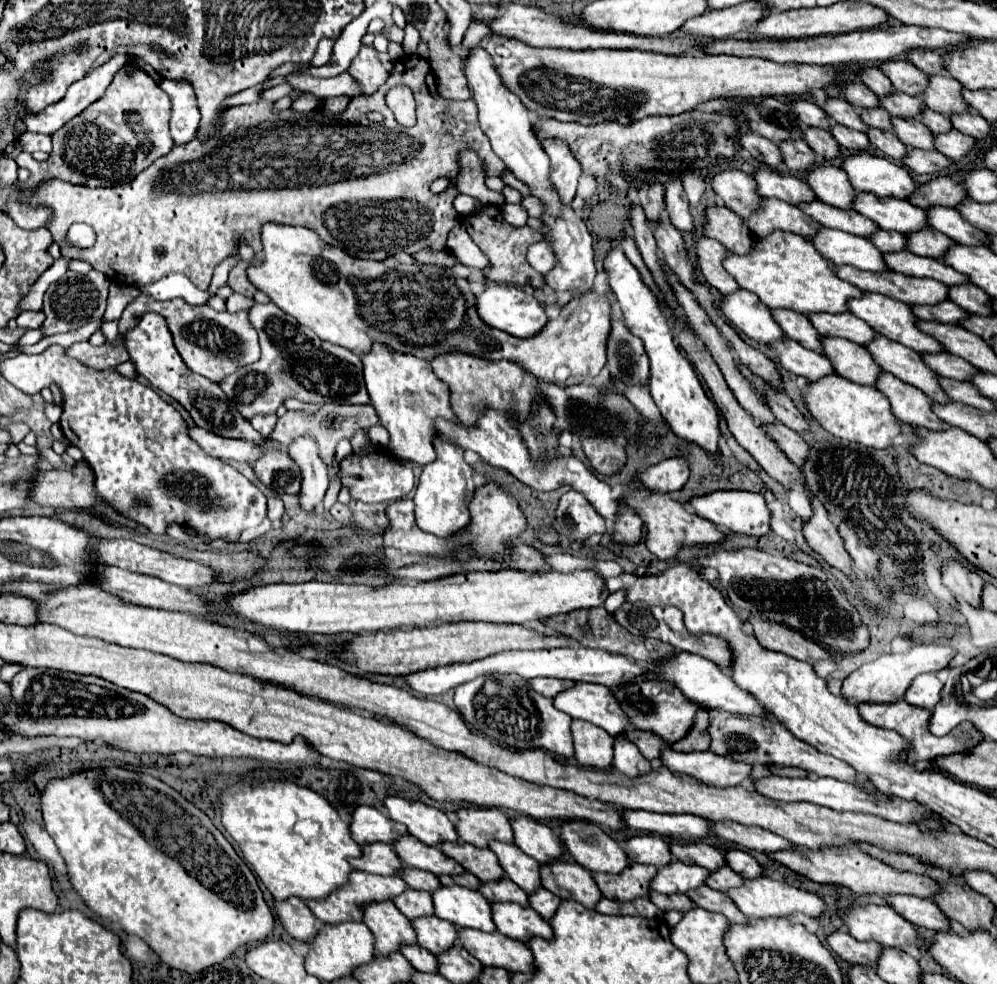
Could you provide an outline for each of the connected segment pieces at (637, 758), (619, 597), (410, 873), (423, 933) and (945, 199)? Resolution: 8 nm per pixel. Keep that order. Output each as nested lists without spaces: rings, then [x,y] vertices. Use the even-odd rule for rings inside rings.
[[[624,736],[614,740],[614,760],[612,760],[614,768],[618,768],[620,772],[624,772],[626,776],[642,776],[646,772],[650,772],[652,764],[640,754],[640,750],[636,748],[636,744],[632,744],[630,740],[624,740]]]
[[[619,590],[610,594],[604,602],[604,607],[609,613],[614,613],[626,601],[626,591]]]
[[[402,866],[400,872],[396,872],[396,876],[404,878],[404,882],[414,888],[414,890],[426,890],[426,892],[434,892],[436,888],[440,888],[440,882],[434,874],[430,872],[422,872],[418,868],[408,868],[408,866]]]
[[[420,916],[412,922],[412,928],[416,928],[418,944],[432,954],[440,954],[448,950],[456,942],[456,928],[452,922],[440,920],[438,916]]]
[[[938,176],[926,184],[918,184],[916,196],[912,196],[912,200],[908,202],[926,210],[936,204],[954,208],[956,204],[960,204],[960,200],[968,200],[966,190],[960,184],[952,182],[948,176]]]

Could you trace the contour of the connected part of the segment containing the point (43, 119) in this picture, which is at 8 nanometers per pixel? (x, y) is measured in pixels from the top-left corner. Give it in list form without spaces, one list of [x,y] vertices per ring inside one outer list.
[[[116,54],[116,56],[112,56],[108,62],[104,62],[104,64],[98,66],[96,70],[92,70],[88,76],[84,76],[84,78],[78,80],[78,82],[74,82],[74,84],[68,88],[66,96],[64,96],[60,102],[56,102],[56,104],[52,104],[52,106],[48,106],[48,108],[44,108],[44,110],[40,110],[40,112],[32,112],[32,110],[28,110],[28,108],[24,106],[22,100],[16,100],[16,114],[26,122],[26,126],[28,126],[30,132],[54,134],[64,122],[70,122],[70,120],[72,120],[74,116],[78,116],[86,106],[90,106],[92,102],[96,102],[96,100],[104,94],[104,90],[108,88],[108,84],[110,84],[112,78],[114,78],[114,72],[120,68],[120,64],[126,64],[126,60],[128,60],[126,54]]]

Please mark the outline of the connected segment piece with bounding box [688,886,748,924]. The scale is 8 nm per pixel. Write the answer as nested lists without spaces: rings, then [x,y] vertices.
[[[704,886],[704,888],[696,888],[696,892],[688,892],[688,898],[692,898],[694,906],[700,906],[710,912],[722,912],[732,924],[748,922],[748,918],[736,908],[736,904],[732,904],[728,894],[724,894],[724,892],[716,892],[716,890]]]

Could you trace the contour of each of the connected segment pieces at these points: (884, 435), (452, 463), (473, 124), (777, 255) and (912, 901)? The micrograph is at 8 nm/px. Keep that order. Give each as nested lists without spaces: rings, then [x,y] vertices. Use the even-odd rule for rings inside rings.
[[[838,374],[810,382],[802,392],[802,402],[808,408],[812,420],[816,420],[824,430],[832,432],[834,436],[850,442],[858,442],[870,448],[888,448],[890,440],[902,432],[900,422],[890,412],[888,398],[882,392],[878,392],[874,386],[850,382]]]
[[[436,438],[436,454],[438,458],[424,466],[422,476],[416,486],[414,504],[416,504],[416,524],[430,534],[436,534],[440,538],[448,538],[456,534],[460,528],[468,526],[470,512],[468,504],[476,492],[476,484],[472,480],[472,466],[466,464],[462,456],[462,448],[458,444],[452,444],[448,440]]]
[[[420,56],[398,60],[394,64],[394,74],[390,74],[388,82],[380,88],[376,100],[364,100],[362,96],[352,98],[348,120],[346,116],[340,118],[324,114],[322,110],[314,110],[312,116],[302,116],[292,110],[272,114],[270,110],[270,102],[254,102],[226,110],[218,120],[218,134],[204,142],[194,136],[190,142],[174,146],[168,156],[156,160],[152,168],[146,168],[128,184],[86,188],[62,180],[50,180],[38,188],[30,202],[52,208],[54,218],[48,230],[54,242],[62,248],[62,256],[90,262],[94,270],[106,274],[110,280],[116,280],[114,284],[146,286],[168,272],[182,272],[196,288],[208,290],[214,268],[230,256],[236,236],[246,240],[254,248],[256,256],[262,256],[260,226],[266,222],[304,226],[314,230],[326,244],[362,260],[386,260],[396,252],[414,254],[424,248],[446,248],[446,236],[458,224],[458,212],[452,206],[458,192],[450,186],[442,194],[432,194],[430,184],[440,176],[448,176],[452,180],[458,176],[458,152],[462,148],[472,148],[480,154],[488,176],[500,176],[506,170],[504,162],[494,154],[486,134],[480,130],[474,100],[450,102],[440,98],[430,64]],[[394,86],[408,86],[416,98],[418,124],[414,128],[398,126],[384,104],[384,94]],[[366,110],[382,112],[386,122],[368,122],[364,116]],[[76,222],[84,222],[94,228],[96,242],[92,248],[76,248],[64,240],[68,228]]]
[[[772,232],[768,236],[754,238],[752,252],[742,256],[728,254],[722,260],[722,266],[740,288],[754,292],[768,308],[788,308],[800,314],[838,314],[848,312],[848,298],[862,296],[858,288],[834,274],[834,264],[822,258],[806,238],[792,232]]]
[[[886,894],[884,900],[900,916],[904,916],[908,922],[916,926],[936,930],[936,932],[948,928],[948,918],[944,916],[944,912],[940,912],[940,908],[932,900],[908,896],[908,894]]]

